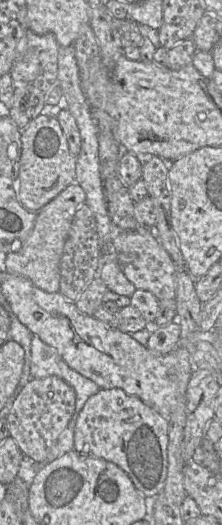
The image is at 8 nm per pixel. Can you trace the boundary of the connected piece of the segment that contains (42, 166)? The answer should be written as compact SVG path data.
M39 115L21 130L21 149L18 156L19 173L17 176L17 198L20 204L30 212L38 212L54 199L67 186L75 183L76 161L68 147L66 137L55 117Z

